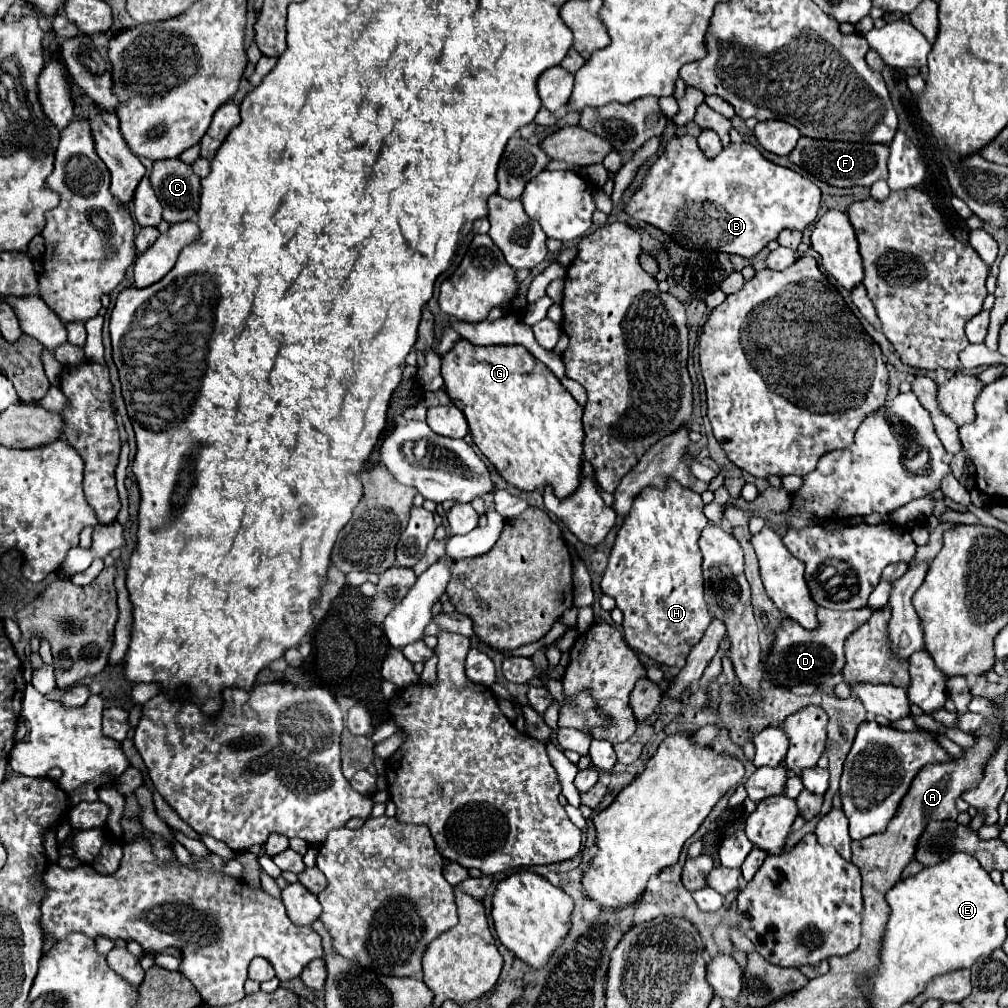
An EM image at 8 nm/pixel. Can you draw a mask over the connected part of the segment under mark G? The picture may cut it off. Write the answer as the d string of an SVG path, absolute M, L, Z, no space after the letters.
M459 339L445 355L441 355L441 375L445 379L445 391L451 397L453 405L459 407L469 423L469 433L473 437L473 443L481 449L481 453L497 467L497 471L503 475L503 479L511 485L515 485L521 491L535 491L537 487L543 485L551 485L555 495L559 499L571 495L575 491L575 487L579 485L579 475L581 475L581 461L583 461L583 425L581 425L581 405L571 397L571 393L561 385L561 381L543 365L539 363L535 357L531 357L531 353L523 347L523 345L473 345L467 339Z

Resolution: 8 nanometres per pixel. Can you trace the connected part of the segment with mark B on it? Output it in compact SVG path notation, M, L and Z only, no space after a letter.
M675 137L667 143L663 155L651 165L641 189L625 205L625 211L639 221L647 221L669 233L681 247L711 249L737 253L743 257L757 255L769 241L777 239L783 229L803 231L817 217L821 189L807 177L767 161L751 143L731 143L715 159L703 159L695 137Z

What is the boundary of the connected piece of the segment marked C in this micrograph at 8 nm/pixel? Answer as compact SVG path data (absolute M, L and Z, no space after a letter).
M181 159L153 163L151 187L163 205L163 219L169 223L195 221L199 211L199 177Z

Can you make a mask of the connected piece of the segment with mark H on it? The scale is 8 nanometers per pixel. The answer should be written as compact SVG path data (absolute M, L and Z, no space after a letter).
M671 483L667 491L647 489L643 491L631 511L621 525L613 551L609 555L609 565L605 569L601 589L605 595L617 601L617 607L623 611L623 635L631 649L647 655L655 663L663 663L669 667L683 667L687 653L701 639L707 623L711 623L711 615L707 603L703 599L703 577L701 577L701 551L699 551L699 535L707 525L707 517L703 515L703 499L695 491L687 491L679 487L679 483Z

